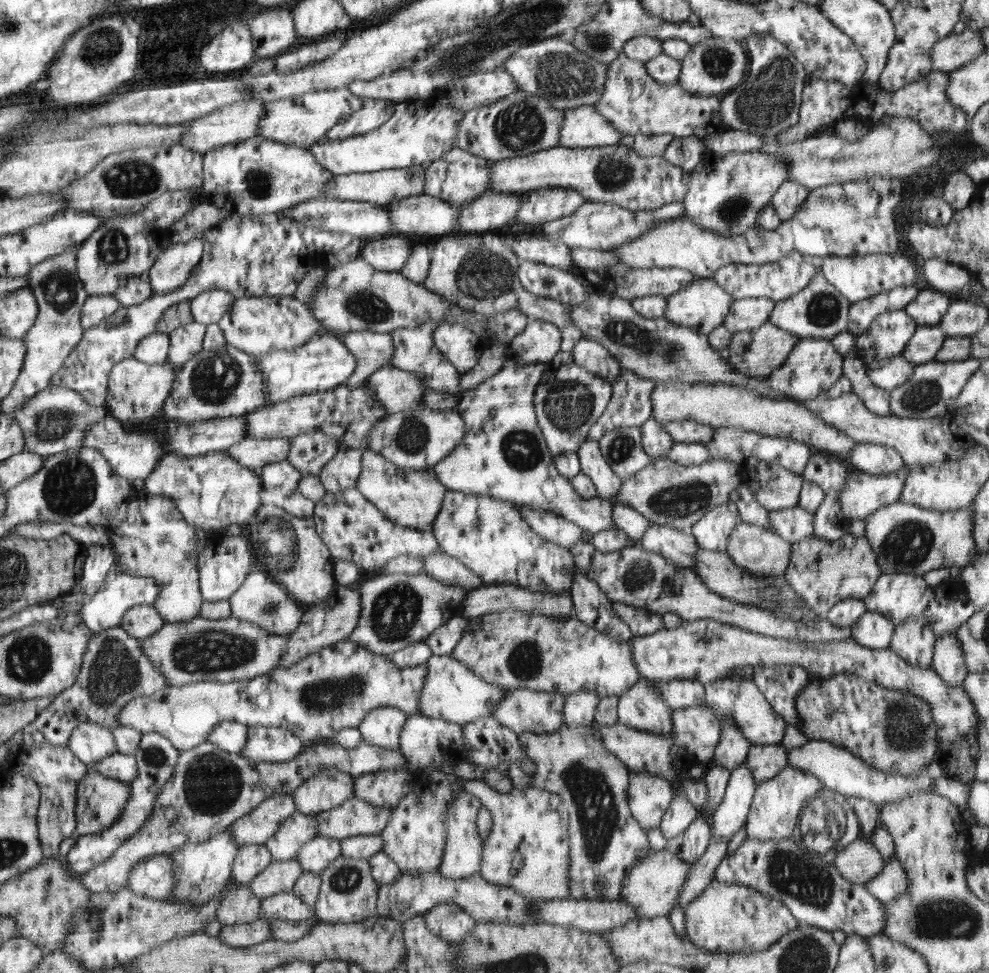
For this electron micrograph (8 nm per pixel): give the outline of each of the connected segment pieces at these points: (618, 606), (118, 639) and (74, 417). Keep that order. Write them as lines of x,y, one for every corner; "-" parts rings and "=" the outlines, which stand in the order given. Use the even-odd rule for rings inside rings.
612,602
612,609
628,625
634,637
652,634
666,627
661,615
648,609
639,609
620,602
=
116,627
94,633
89,650
83,658
83,668
76,682
54,698
54,703
44,709
33,723
23,726
23,748
35,748
36,744
66,746
74,729
84,722
100,724
106,728
118,726
116,715
122,712
132,699
148,697
168,687
167,677
143,650
143,640
133,637
126,629
=
50,384
39,394
28,399
28,402
12,415
23,428
26,450
47,458
84,446
82,441
87,442
86,431
91,430
92,423
100,422
100,419
106,417
106,410
104,406
97,407
86,402
79,392

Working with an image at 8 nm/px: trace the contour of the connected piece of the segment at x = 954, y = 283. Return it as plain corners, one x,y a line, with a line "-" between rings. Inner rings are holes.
936,258
926,260
922,272
927,282
940,292
954,293
964,290
973,280
973,276
962,267

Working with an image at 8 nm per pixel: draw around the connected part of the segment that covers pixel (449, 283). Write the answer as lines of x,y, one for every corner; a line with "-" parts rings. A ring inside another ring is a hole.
496,231
485,234
459,232
443,236
435,245
432,265
423,286
447,298
449,302
464,310
493,316
508,310
518,310
530,320
541,319
557,325
562,330
563,346
560,352
572,352
573,346
583,338
580,328
572,322
572,305
561,304
548,298
540,298
527,292
519,280
519,267
522,263
512,251
509,240
492,236

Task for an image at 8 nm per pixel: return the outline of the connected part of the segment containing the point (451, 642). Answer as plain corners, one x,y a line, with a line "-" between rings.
463,616
452,617
446,624
436,628
424,641
436,656
450,655
458,641
462,640
468,619

